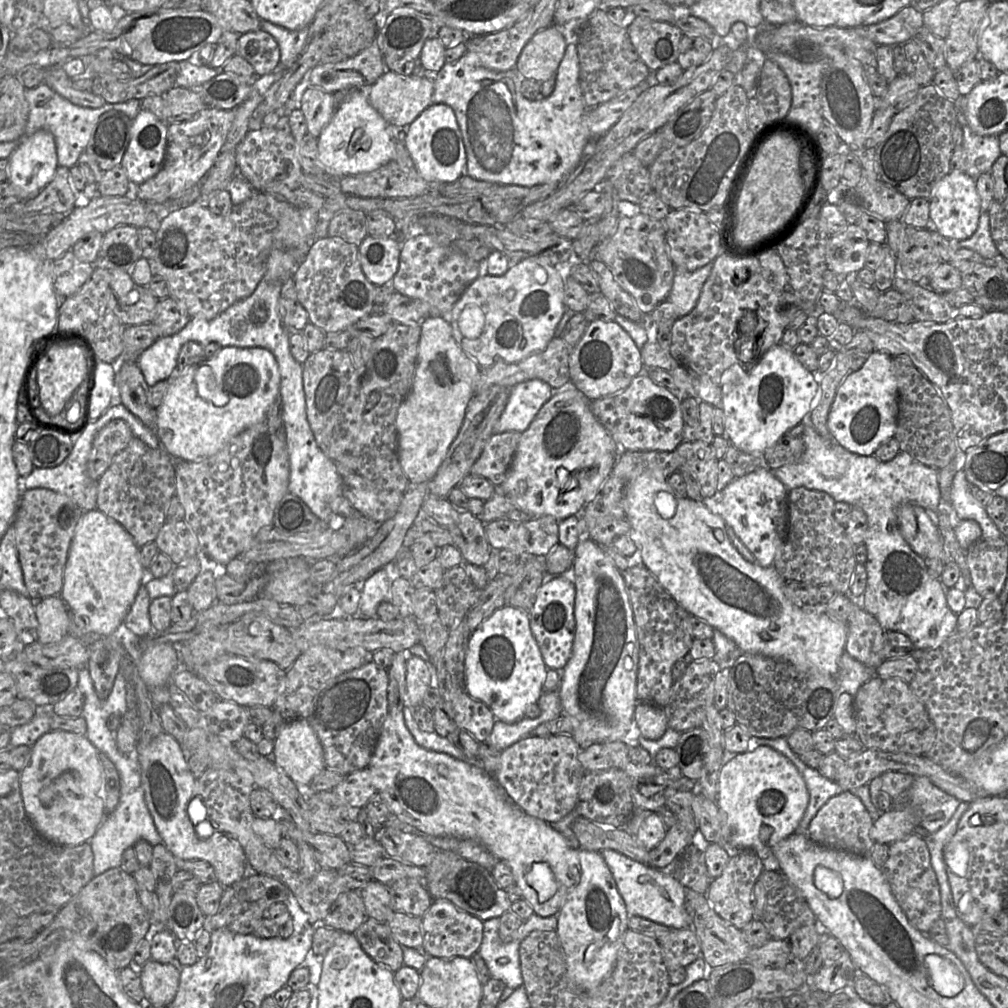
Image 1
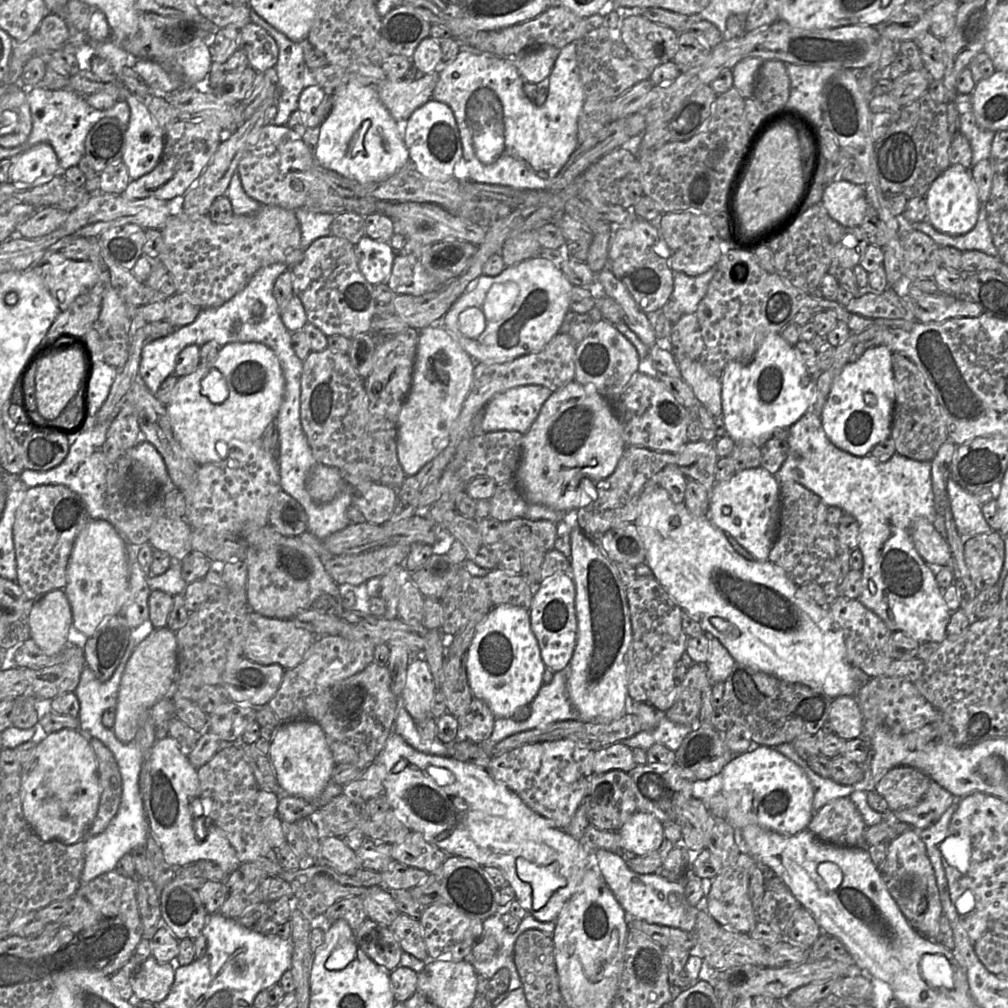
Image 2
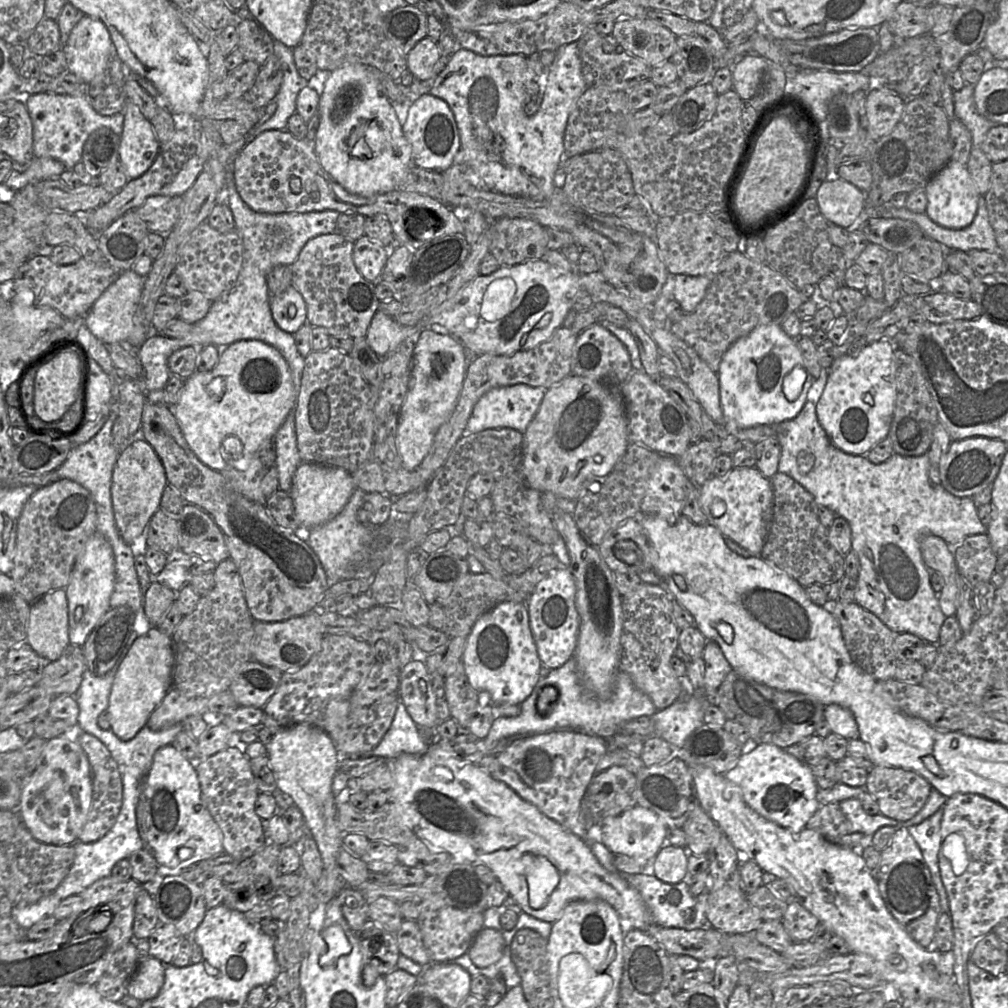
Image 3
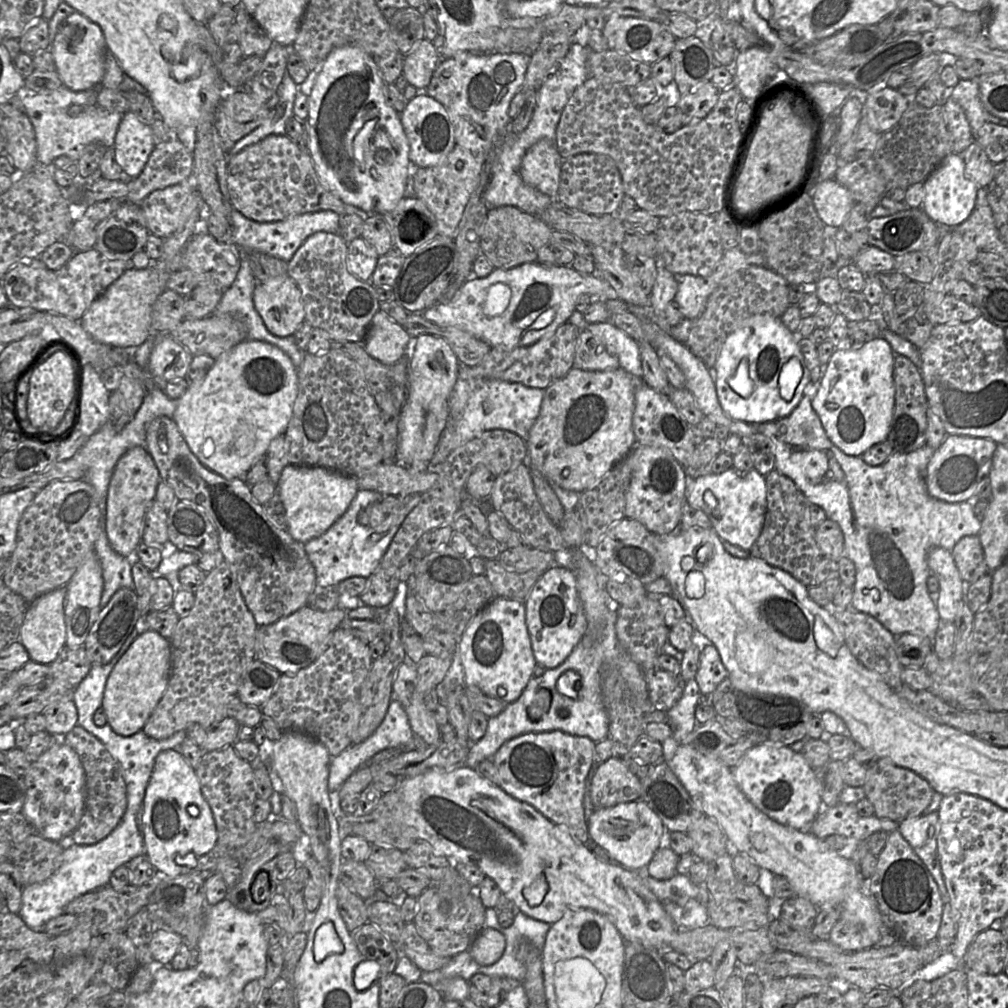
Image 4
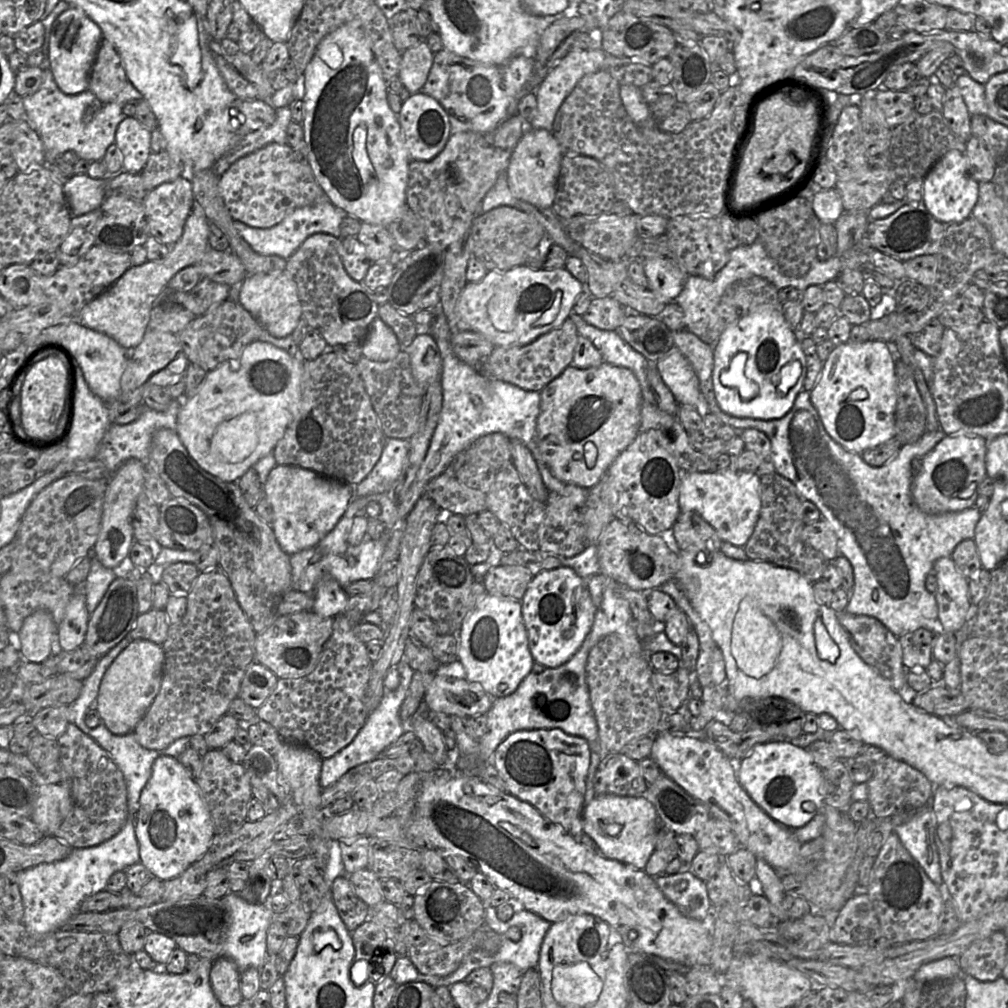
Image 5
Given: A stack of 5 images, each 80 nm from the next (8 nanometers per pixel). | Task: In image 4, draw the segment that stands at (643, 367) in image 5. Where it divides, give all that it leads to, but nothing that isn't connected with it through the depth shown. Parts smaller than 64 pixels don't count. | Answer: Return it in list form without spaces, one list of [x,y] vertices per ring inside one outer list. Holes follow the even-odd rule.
[[[573,311],[568,322],[575,325],[580,331],[589,331],[600,338],[607,351],[617,357],[620,368],[635,377],[643,375],[640,360],[639,344],[624,331],[615,327],[610,321],[605,323],[587,323],[582,313]]]

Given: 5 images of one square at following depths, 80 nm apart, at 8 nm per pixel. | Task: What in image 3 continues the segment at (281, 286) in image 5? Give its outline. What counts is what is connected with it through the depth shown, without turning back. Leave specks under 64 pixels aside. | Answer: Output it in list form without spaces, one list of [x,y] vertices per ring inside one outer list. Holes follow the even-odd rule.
[[[292,284],[279,295],[270,295],[270,308],[280,329],[295,334],[307,323],[307,306],[304,298]]]

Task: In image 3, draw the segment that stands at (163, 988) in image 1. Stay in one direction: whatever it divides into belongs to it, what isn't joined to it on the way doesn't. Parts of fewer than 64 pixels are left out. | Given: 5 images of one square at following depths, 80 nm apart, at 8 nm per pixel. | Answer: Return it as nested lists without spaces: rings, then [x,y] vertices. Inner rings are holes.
[[[156,958],[141,961],[128,981],[128,994],[141,1002],[155,998],[164,985],[165,969],[166,966]]]

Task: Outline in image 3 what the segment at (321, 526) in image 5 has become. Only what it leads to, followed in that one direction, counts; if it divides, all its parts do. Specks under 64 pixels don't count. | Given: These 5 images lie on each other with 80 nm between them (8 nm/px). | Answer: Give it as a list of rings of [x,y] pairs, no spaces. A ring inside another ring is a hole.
[[[302,462],[296,469],[289,492],[302,531],[317,527],[339,514],[356,489],[350,473],[339,467]]]

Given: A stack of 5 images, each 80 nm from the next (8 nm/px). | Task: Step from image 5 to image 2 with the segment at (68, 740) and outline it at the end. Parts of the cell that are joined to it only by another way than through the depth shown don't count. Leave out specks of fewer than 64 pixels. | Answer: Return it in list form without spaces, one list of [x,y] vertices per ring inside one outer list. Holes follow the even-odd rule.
[[[89,738],[97,760],[100,802],[85,838],[102,833],[116,816],[122,797],[122,778],[112,752],[98,739]]]

